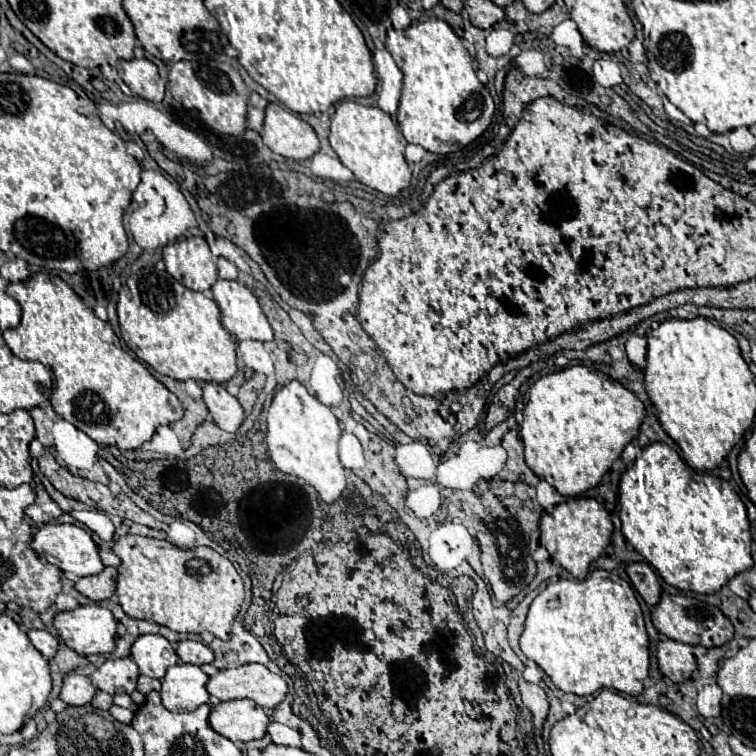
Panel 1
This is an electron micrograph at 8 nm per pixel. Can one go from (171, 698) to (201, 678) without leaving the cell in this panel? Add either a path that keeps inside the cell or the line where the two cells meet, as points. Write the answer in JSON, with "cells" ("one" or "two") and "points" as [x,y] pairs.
{"cells":"one","points":[[177,701]]}

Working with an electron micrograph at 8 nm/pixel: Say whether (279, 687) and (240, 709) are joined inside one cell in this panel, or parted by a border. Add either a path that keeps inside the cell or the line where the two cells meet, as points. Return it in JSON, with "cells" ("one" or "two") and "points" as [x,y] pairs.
{"cells":"two","points":[[216,702],[227,702],[230,700],[248,699],[256,702],[258,706],[265,708],[265,711],[270,712]]}

